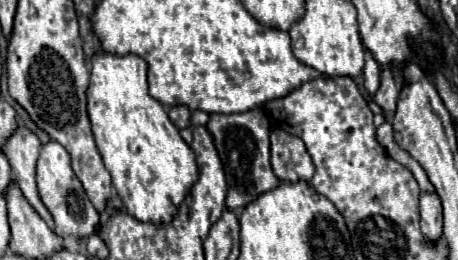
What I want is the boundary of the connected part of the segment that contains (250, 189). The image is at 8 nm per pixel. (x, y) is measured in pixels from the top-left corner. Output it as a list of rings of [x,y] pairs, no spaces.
[[[254,108],[242,114],[210,114],[210,120],[206,124],[210,130],[216,150],[220,154],[226,182],[228,182],[228,194],[226,194],[226,208],[236,212],[244,210],[248,204],[252,204],[260,194],[266,194],[280,186],[280,180],[272,172],[270,166],[270,118],[262,108]]]

